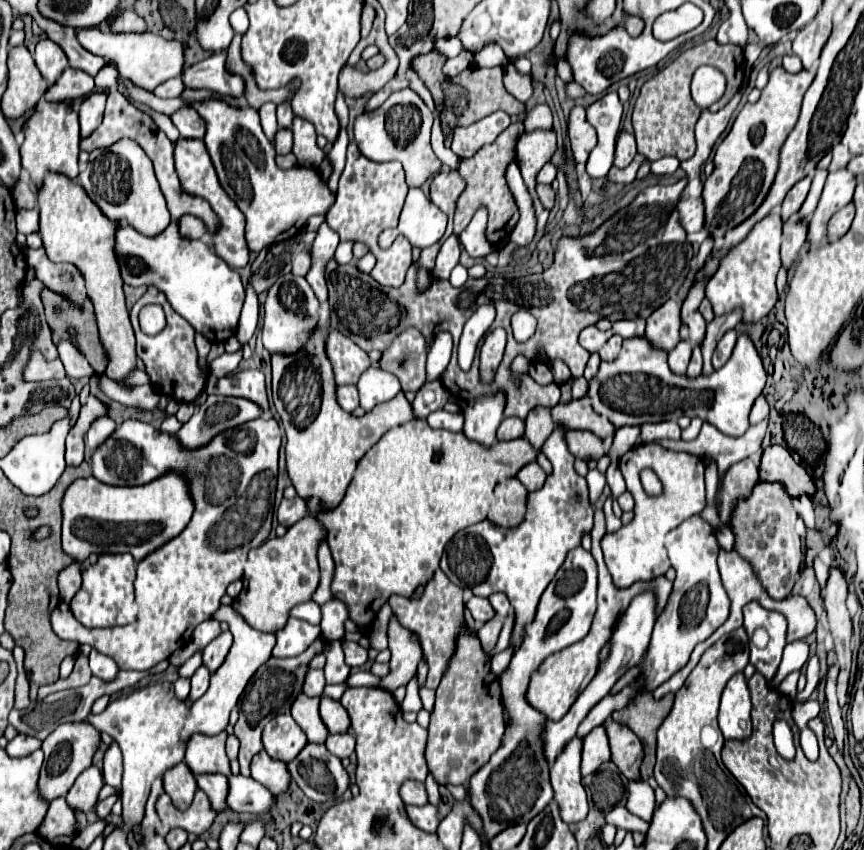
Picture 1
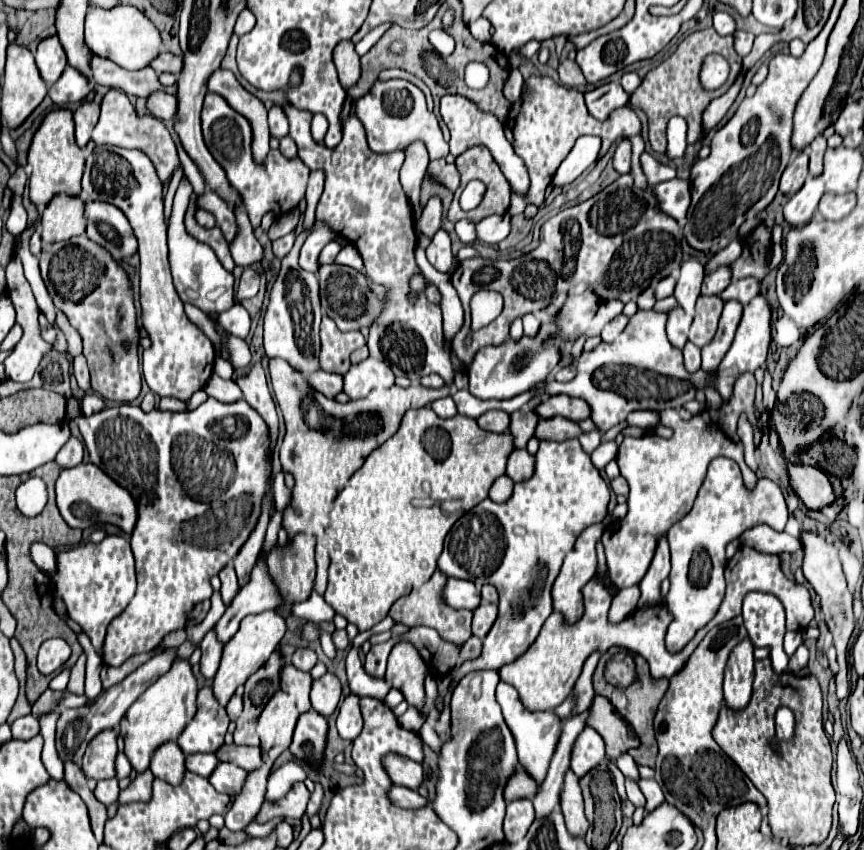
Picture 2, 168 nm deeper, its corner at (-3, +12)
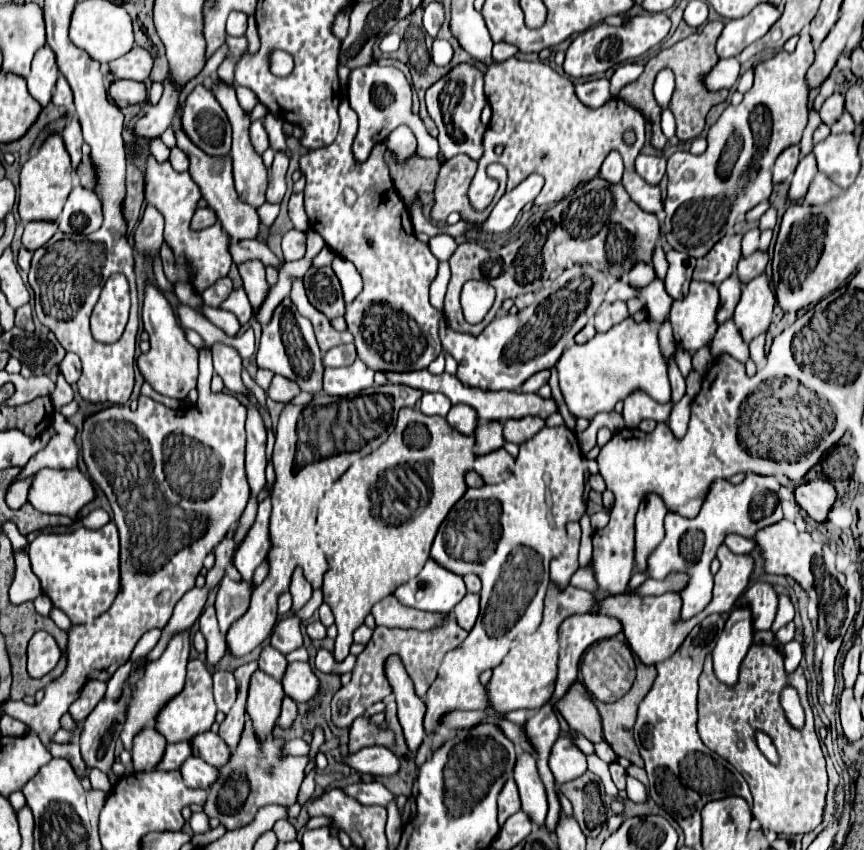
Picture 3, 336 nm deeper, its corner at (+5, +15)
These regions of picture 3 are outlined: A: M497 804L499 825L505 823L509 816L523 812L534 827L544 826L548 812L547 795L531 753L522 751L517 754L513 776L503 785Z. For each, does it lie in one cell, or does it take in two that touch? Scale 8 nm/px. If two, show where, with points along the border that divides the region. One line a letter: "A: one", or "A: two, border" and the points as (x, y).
A: two, border (513, 776), (517, 786), (520, 811)

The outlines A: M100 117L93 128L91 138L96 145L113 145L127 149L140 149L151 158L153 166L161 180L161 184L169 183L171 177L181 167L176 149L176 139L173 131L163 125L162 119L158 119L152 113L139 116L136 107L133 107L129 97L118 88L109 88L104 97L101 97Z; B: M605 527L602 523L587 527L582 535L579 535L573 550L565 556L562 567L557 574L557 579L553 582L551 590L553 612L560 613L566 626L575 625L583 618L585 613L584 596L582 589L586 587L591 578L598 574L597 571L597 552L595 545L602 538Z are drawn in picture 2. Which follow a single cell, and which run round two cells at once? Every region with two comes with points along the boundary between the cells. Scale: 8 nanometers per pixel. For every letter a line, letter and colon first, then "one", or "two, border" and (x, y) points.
A: one
B: one

